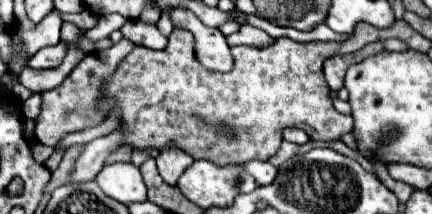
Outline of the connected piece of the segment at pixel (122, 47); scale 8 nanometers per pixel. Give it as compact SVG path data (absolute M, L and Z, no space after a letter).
M121 39L119 43L115 43L111 49L105 51L93 51L89 53L73 71L71 75L53 91L45 91L41 93L41 113L35 119L35 139L43 145L51 145L55 147L57 141L73 131L81 131L87 127L95 127L99 123L103 123L105 115L101 115L101 93L99 87L103 83L105 77L109 77L117 65L121 63L121 59L125 59L125 55L129 55L133 43L129 43L127 39Z

